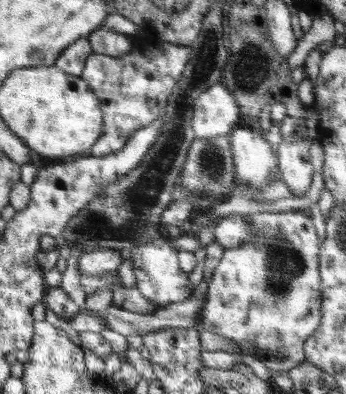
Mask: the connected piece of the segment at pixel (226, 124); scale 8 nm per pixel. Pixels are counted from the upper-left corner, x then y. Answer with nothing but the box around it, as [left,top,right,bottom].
[191,87,240,139]

